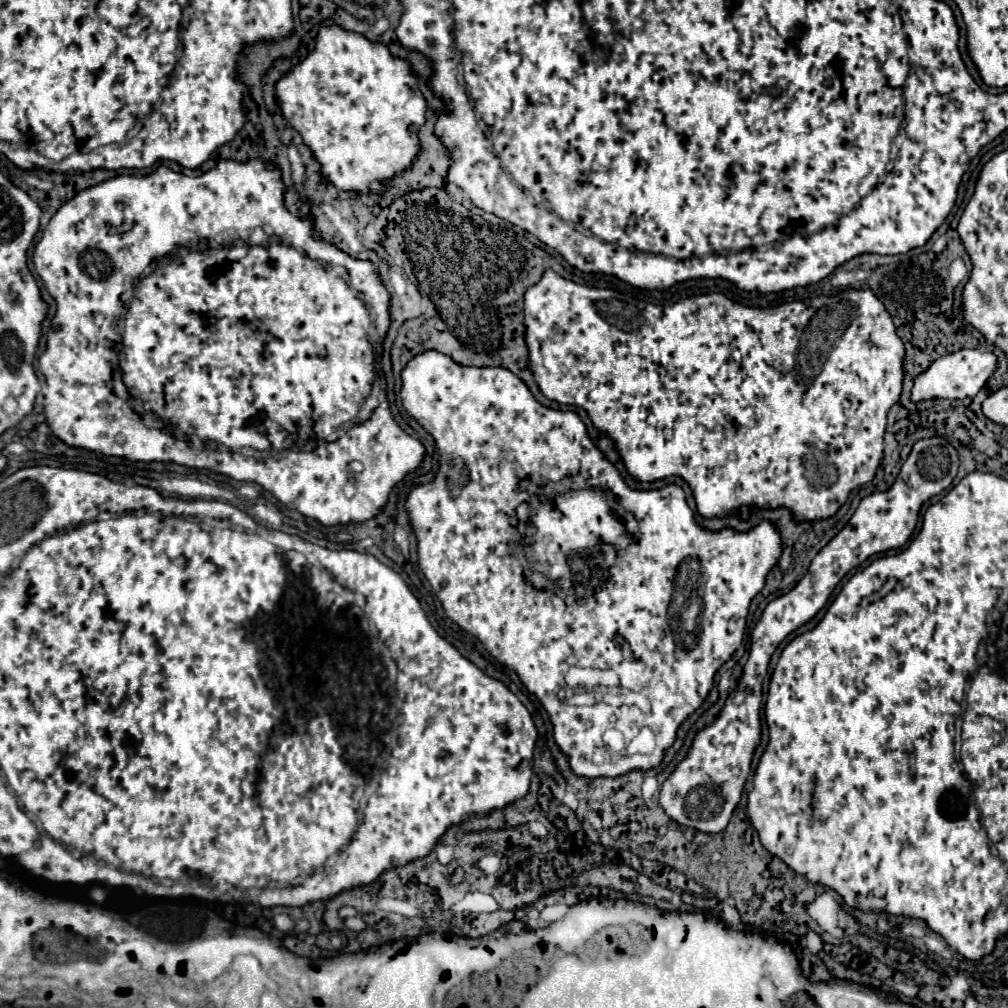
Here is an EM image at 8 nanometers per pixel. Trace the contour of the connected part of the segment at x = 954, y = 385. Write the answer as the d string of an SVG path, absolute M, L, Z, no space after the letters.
M960 349L956 353L938 357L926 371L916 375L912 385L912 401L928 399L964 399L974 397L996 369L996 355L980 349Z

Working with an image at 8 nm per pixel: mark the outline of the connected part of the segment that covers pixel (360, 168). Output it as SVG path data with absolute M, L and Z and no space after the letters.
M324 21L316 35L316 49L304 61L286 71L274 85L276 101L282 117L302 135L320 163L322 181L332 183L340 191L356 195L384 195L388 183L404 173L420 155L418 129L426 123L428 103L420 91L420 79L404 59L392 57L388 45L374 43L360 33L346 31L332 21Z

